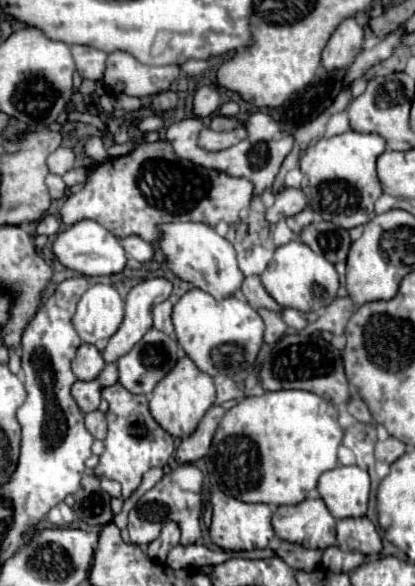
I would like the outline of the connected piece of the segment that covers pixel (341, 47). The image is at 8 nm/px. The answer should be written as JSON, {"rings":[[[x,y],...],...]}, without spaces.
{"rings":[[[353,17],[345,19],[331,35],[327,47],[323,49],[321,65],[327,71],[349,67],[361,51],[361,41],[363,41],[363,27],[357,25]]]}

